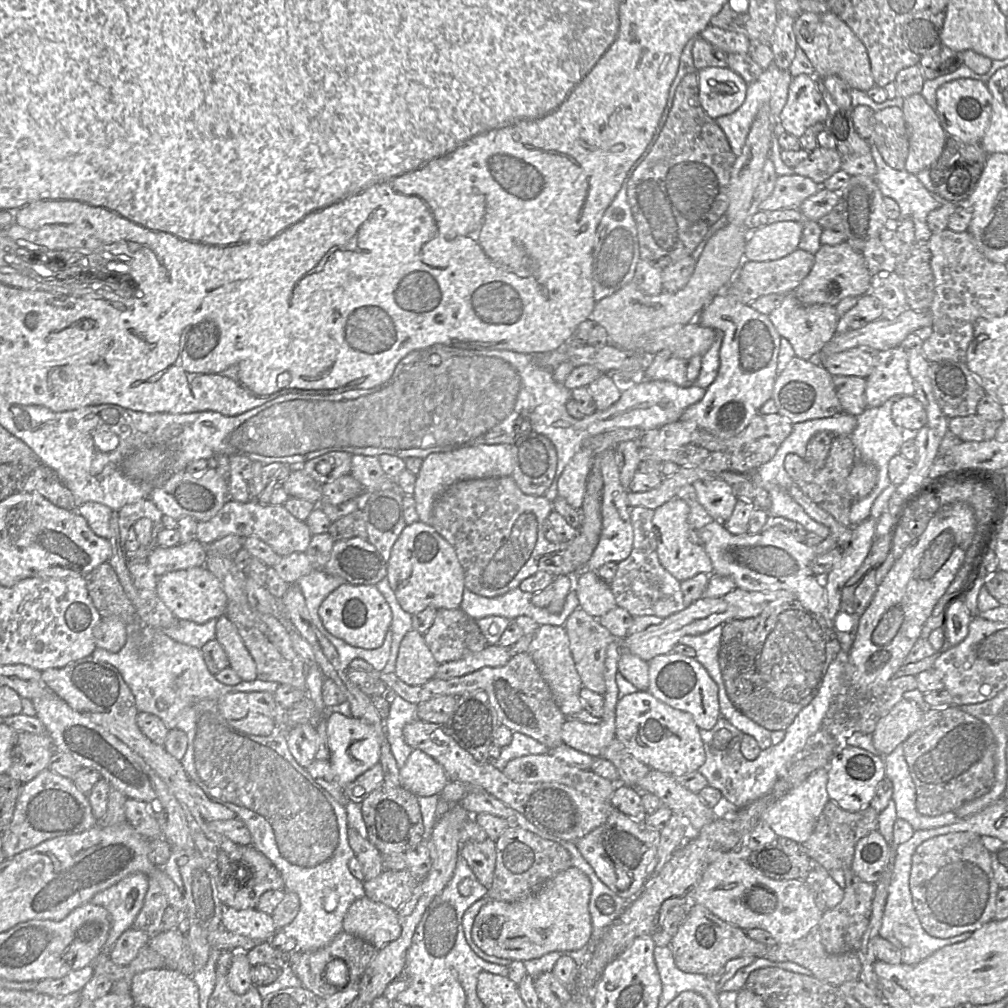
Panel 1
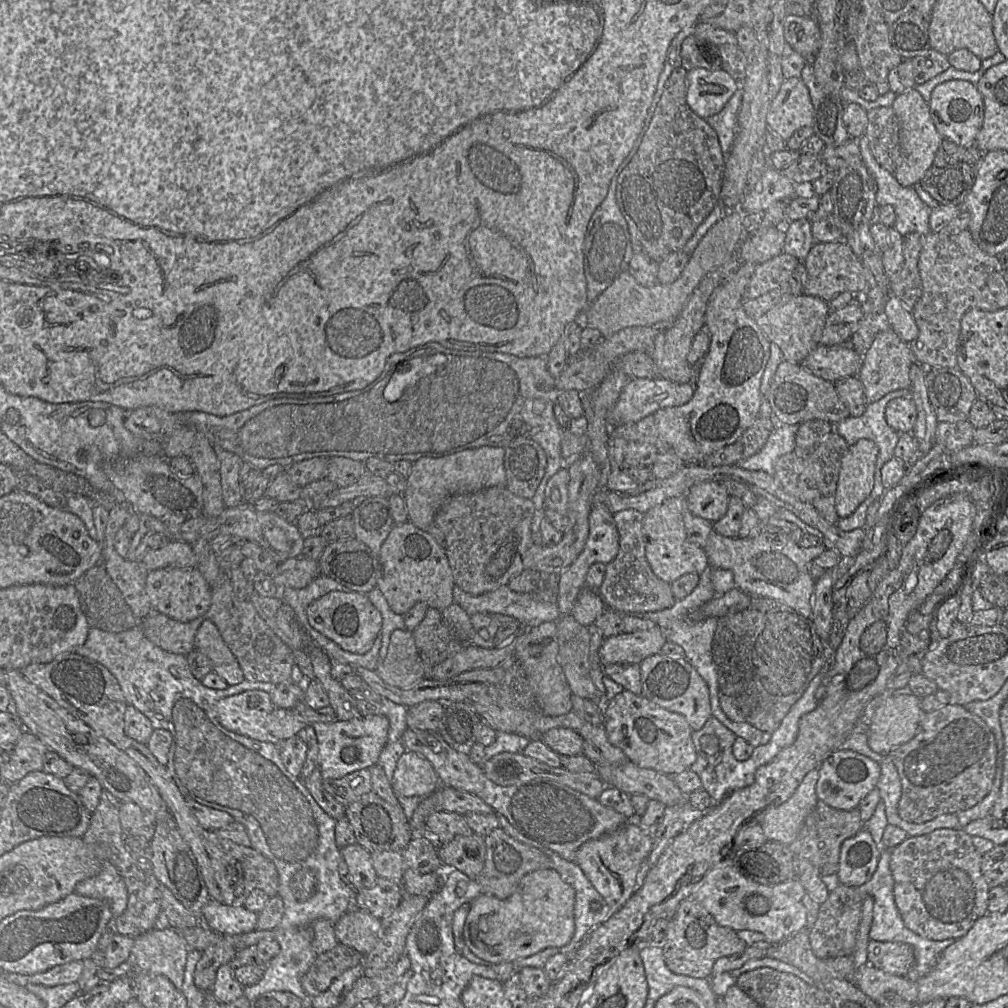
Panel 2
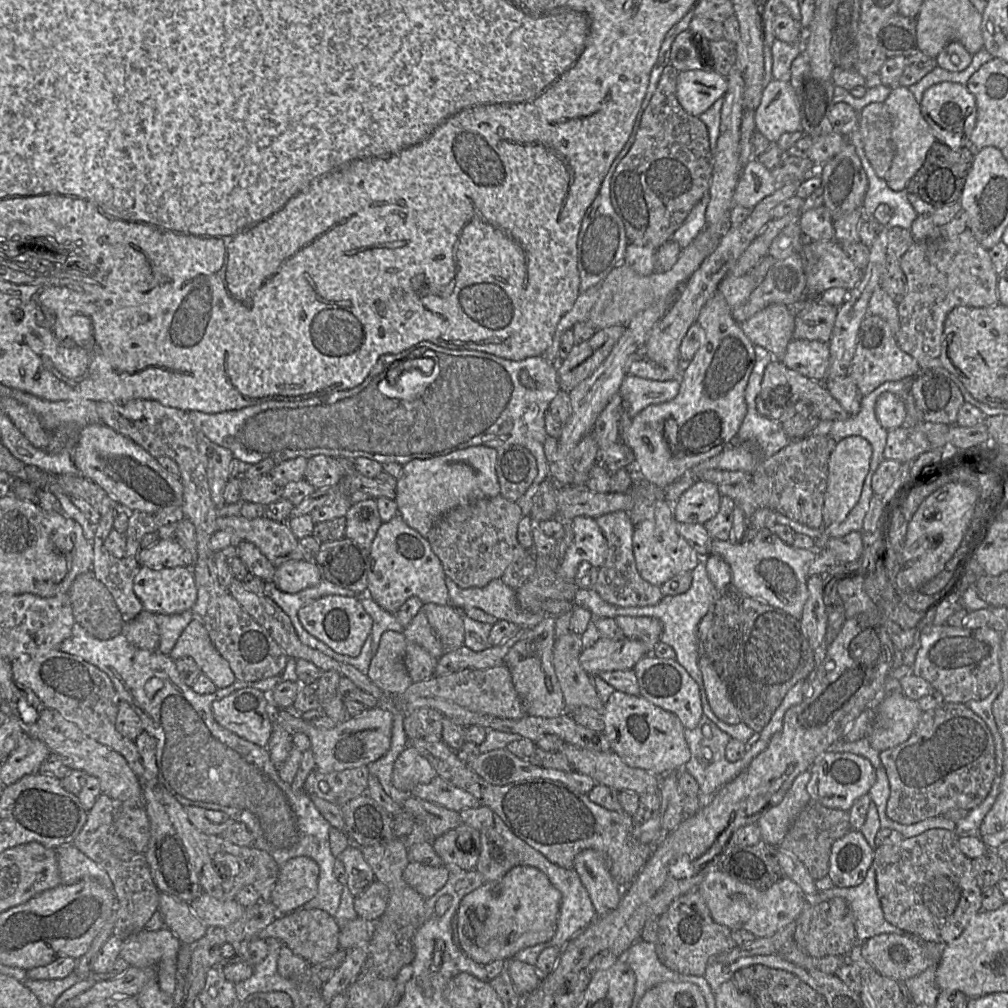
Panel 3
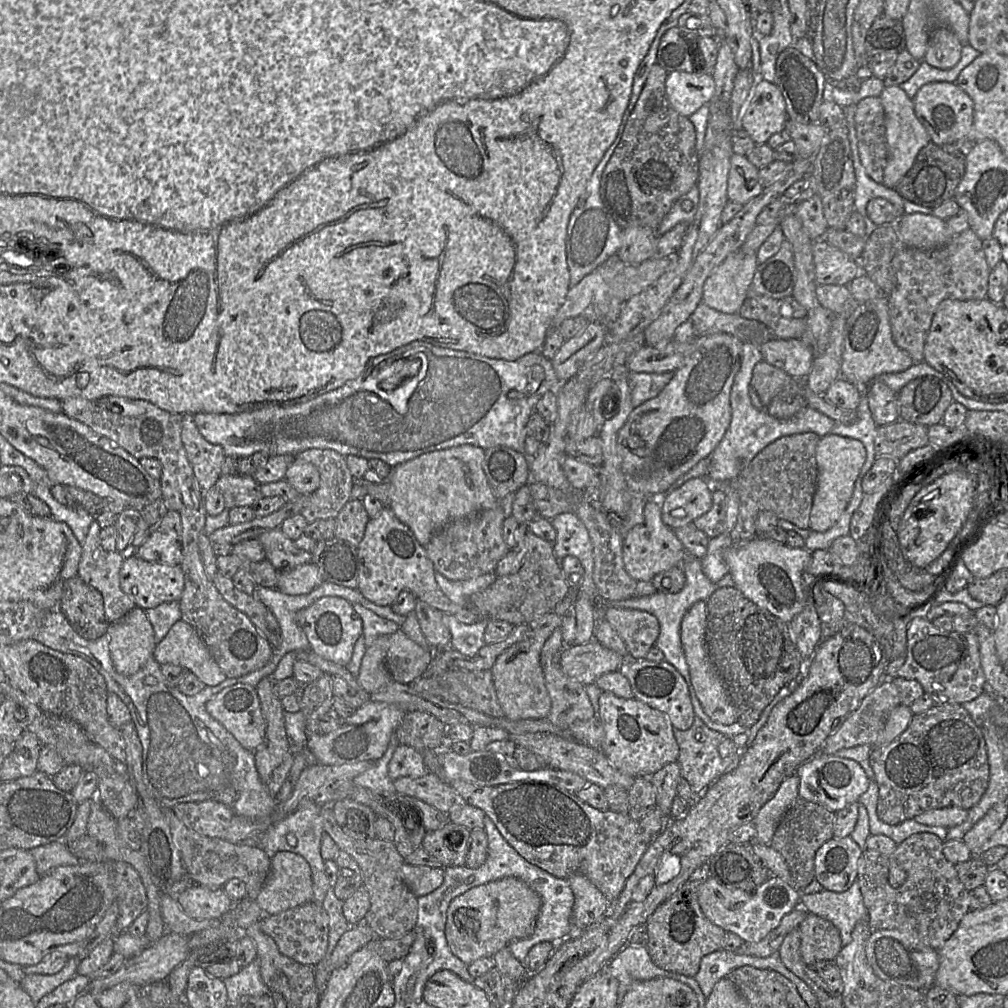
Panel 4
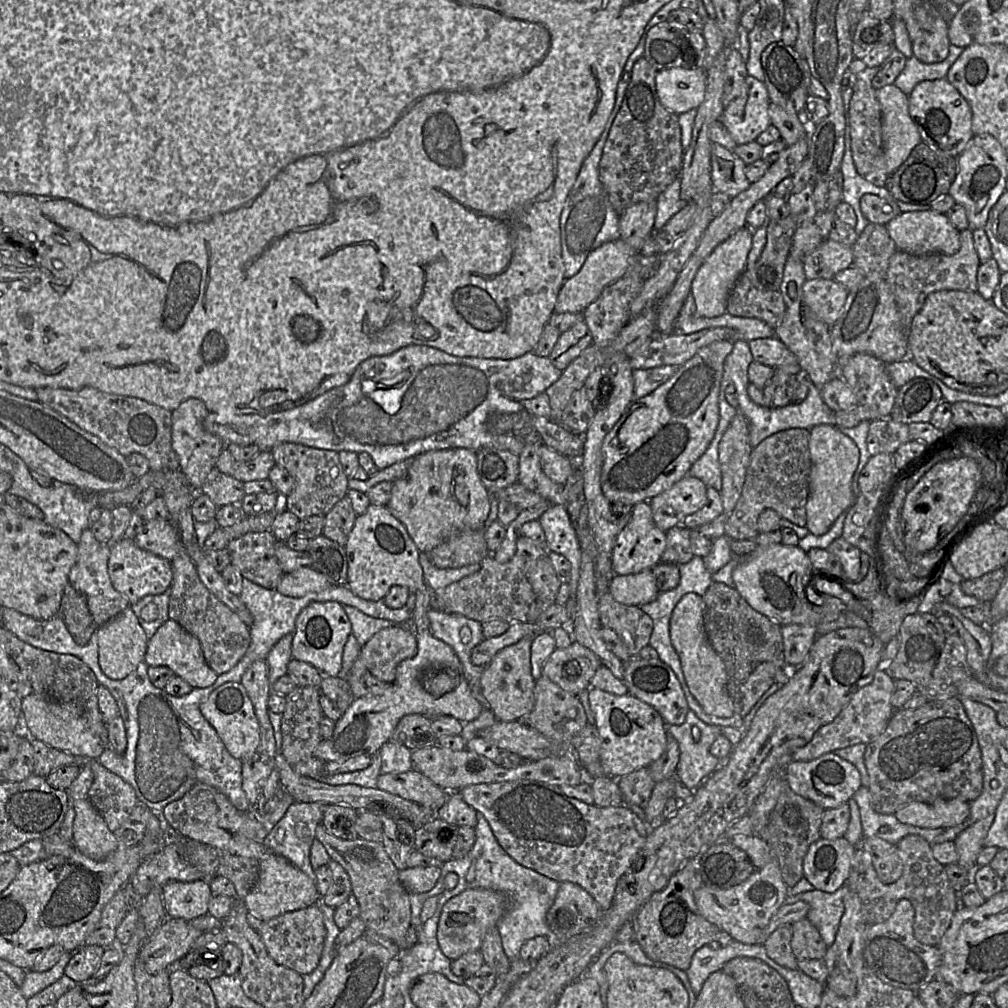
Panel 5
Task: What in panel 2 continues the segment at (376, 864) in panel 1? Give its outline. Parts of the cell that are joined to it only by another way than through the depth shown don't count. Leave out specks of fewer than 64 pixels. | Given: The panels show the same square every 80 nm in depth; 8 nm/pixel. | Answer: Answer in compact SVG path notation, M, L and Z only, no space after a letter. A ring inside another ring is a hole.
M355 842L342 849L341 853L342 860L348 866L351 886L358 893L376 883L378 875L372 864L372 852Z

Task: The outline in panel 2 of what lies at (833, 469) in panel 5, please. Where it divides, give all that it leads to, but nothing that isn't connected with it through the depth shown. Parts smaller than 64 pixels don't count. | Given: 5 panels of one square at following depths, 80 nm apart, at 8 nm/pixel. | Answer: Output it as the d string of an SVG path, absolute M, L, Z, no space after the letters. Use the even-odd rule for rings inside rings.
M860 439L849 447L842 460L835 495L840 519L850 516L870 495L877 456L876 444L868 439Z

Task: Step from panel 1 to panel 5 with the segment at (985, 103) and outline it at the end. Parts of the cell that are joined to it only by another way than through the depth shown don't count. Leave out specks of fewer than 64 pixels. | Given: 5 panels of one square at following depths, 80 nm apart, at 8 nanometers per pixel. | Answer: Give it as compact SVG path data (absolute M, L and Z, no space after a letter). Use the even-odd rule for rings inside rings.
M946 79L923 81L908 96L909 114L917 125L922 142L934 150L959 157L972 138L972 110L967 100Z

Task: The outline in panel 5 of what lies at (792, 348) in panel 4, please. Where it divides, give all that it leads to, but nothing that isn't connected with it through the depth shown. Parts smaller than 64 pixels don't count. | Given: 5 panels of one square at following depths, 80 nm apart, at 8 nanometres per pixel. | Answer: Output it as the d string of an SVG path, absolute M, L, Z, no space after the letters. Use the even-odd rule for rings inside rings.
M778 337L751 340L748 345L755 362L774 369L794 367L793 374L802 373L795 355Z

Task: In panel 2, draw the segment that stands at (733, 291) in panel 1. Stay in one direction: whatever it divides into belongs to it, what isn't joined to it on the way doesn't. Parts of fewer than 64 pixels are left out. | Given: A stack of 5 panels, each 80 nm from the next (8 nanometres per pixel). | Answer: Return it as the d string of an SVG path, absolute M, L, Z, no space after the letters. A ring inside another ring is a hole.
M782 253L771 260L757 264L745 288L743 299L755 299L787 282L803 260Z

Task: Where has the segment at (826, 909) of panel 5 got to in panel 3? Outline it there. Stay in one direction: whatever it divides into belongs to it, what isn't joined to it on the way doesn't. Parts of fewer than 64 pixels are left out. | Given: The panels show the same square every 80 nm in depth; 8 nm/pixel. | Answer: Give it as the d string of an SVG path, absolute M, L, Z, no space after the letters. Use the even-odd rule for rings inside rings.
M873 867L869 869L866 878L858 886L849 888L834 887L825 891L818 892L815 896L807 896L807 898L813 905L817 905L818 903L822 903L833 898L844 899L848 903L854 916L856 939L858 942L863 943L865 940L880 934L906 933L903 930L897 928L896 926L892 925L885 919L881 902L878 896L875 869Z

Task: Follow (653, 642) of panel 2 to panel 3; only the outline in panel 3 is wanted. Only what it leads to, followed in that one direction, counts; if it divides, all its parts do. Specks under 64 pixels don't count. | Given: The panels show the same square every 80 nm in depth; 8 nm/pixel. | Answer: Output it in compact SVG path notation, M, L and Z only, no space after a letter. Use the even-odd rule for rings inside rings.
M600 638L592 646L582 650L579 662L591 677L606 671L629 670L647 656L646 646L634 639L610 640Z

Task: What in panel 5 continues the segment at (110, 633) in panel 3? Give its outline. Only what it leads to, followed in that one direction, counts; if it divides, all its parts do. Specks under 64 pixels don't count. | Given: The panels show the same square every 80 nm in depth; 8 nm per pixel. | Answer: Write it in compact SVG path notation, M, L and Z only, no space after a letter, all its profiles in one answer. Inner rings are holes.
M67 584L59 610L68 631L78 645L86 645L101 626L93 619L84 594Z

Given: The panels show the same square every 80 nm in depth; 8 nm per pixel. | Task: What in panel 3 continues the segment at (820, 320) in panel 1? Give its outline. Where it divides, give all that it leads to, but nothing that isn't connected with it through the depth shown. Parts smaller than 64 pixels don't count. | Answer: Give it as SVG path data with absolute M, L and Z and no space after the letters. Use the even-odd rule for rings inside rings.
M772 304L744 321L741 328L754 345L780 359L793 340L794 316L787 304Z

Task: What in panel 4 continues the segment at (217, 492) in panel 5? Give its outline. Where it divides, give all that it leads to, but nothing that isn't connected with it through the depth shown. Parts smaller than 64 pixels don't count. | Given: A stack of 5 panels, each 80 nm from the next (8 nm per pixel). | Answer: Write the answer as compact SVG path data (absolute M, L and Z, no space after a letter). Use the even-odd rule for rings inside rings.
M240 473L222 474L214 485L224 497L225 507L250 506L262 497L260 484L252 476Z

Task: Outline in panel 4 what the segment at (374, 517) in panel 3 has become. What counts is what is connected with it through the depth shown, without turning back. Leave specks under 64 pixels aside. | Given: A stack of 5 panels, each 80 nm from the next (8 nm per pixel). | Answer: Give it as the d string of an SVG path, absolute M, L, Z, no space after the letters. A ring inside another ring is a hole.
M350 499L335 518L335 538L357 546L370 520L362 501Z

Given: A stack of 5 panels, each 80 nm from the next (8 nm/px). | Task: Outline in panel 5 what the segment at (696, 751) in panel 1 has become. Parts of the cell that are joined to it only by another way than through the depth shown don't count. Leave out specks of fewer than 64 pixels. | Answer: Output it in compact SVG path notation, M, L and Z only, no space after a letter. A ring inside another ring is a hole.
M596 688L588 693L590 708L594 714L594 726L600 739L599 762L606 776L615 780L640 768L648 768L665 751L667 724L652 706L627 694L614 695Z

